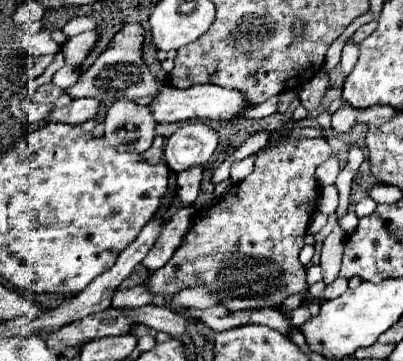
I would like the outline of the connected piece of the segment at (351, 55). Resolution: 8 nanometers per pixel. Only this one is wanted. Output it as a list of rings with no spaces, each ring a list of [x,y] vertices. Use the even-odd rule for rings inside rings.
[[[346,43],[344,45],[344,51],[342,51],[342,61],[340,61],[340,67],[344,71],[344,75],[348,75],[352,71],[352,67],[356,65],[356,59],[358,59],[358,45],[356,43]]]

